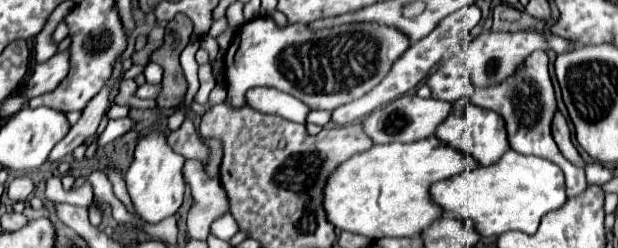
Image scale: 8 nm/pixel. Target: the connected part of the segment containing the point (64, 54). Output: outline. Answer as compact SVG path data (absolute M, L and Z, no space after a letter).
M65 49L61 53L55 53L49 61L37 63L29 81L27 81L27 87L23 89L23 93L31 99L31 97L53 91L61 83L61 79L67 77L69 57L71 57L69 49Z

